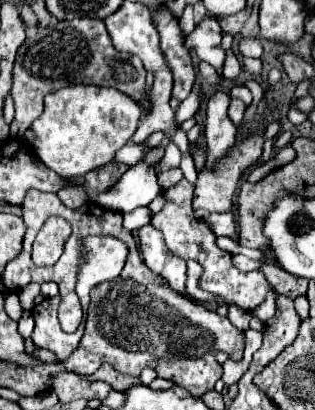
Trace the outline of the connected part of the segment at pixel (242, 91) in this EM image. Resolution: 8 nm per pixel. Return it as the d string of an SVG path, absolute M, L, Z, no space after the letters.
M235 85L230 90L230 96L241 99L246 106L250 106L253 97L250 90L245 85Z

